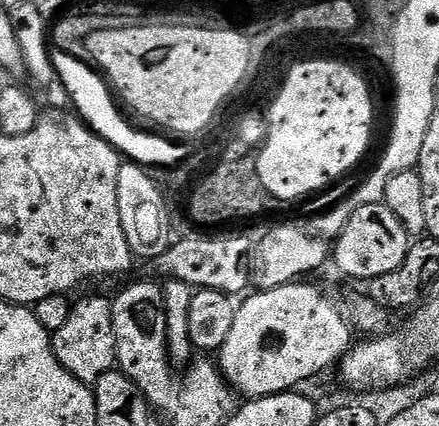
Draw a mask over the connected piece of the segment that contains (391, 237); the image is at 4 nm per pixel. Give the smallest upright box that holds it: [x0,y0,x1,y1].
[334,203,410,281]

